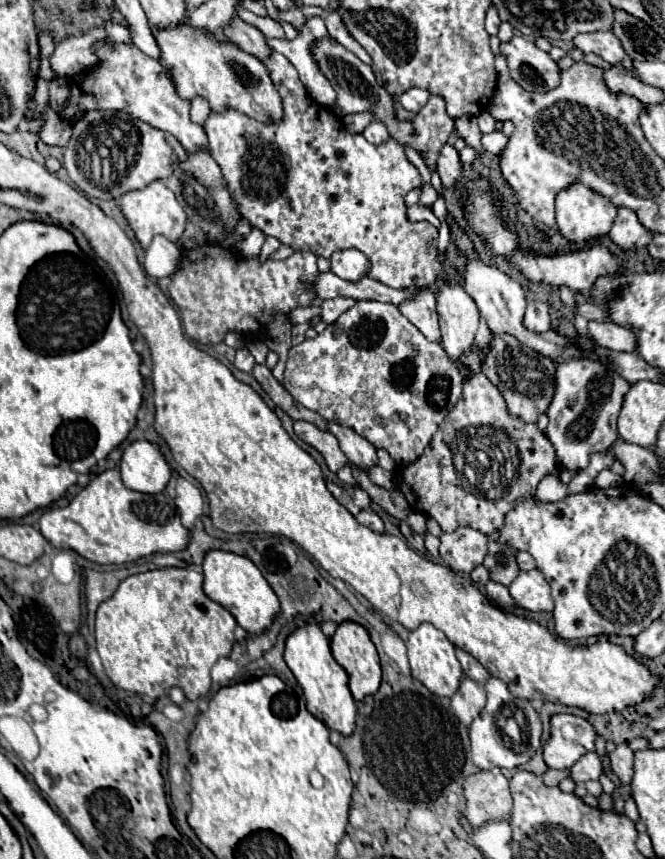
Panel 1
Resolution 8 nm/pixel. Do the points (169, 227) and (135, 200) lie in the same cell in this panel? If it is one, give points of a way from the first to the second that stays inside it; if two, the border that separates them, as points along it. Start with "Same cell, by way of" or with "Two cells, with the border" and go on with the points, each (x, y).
Same cell, by way of (142, 197)

